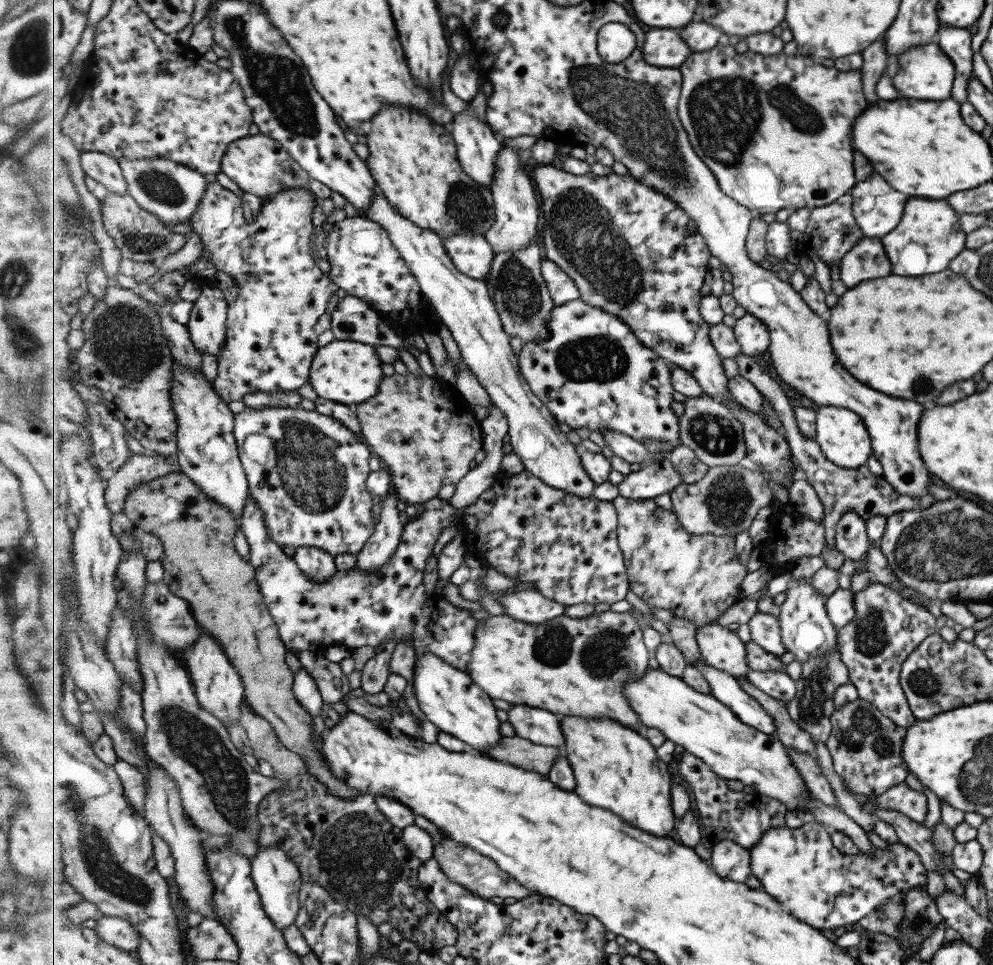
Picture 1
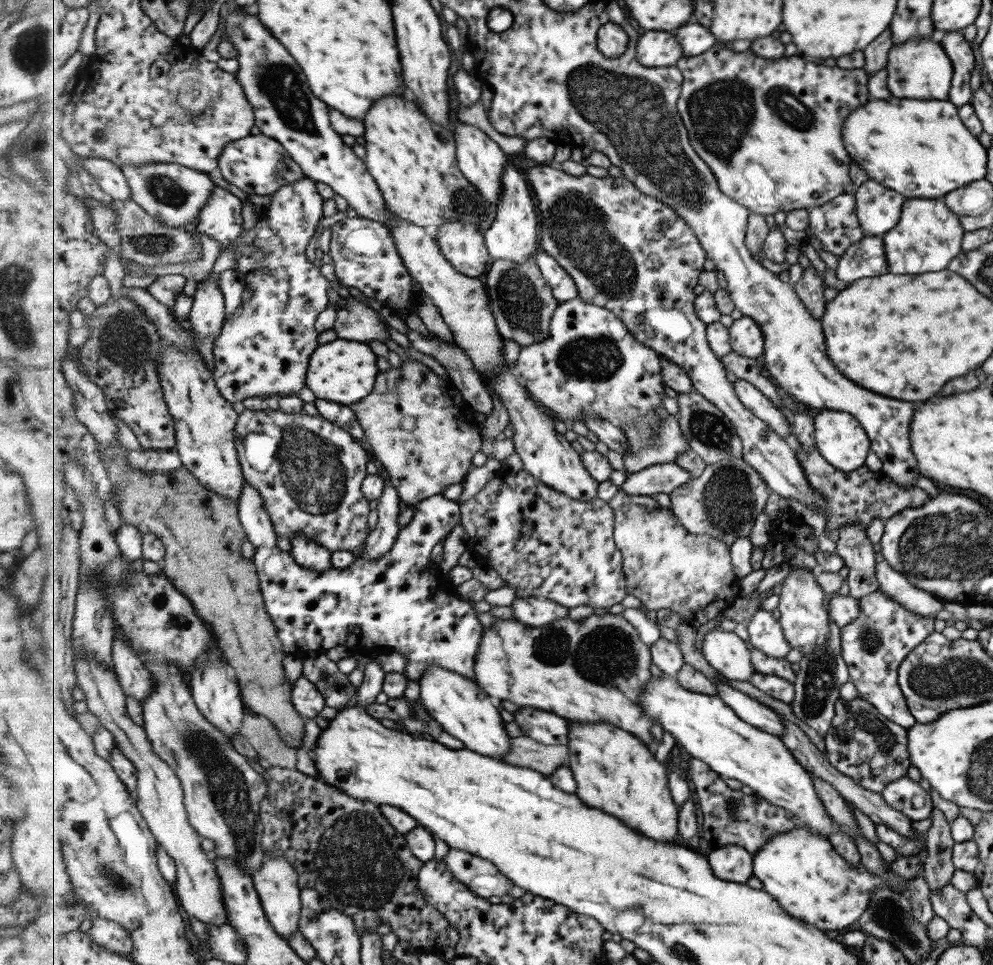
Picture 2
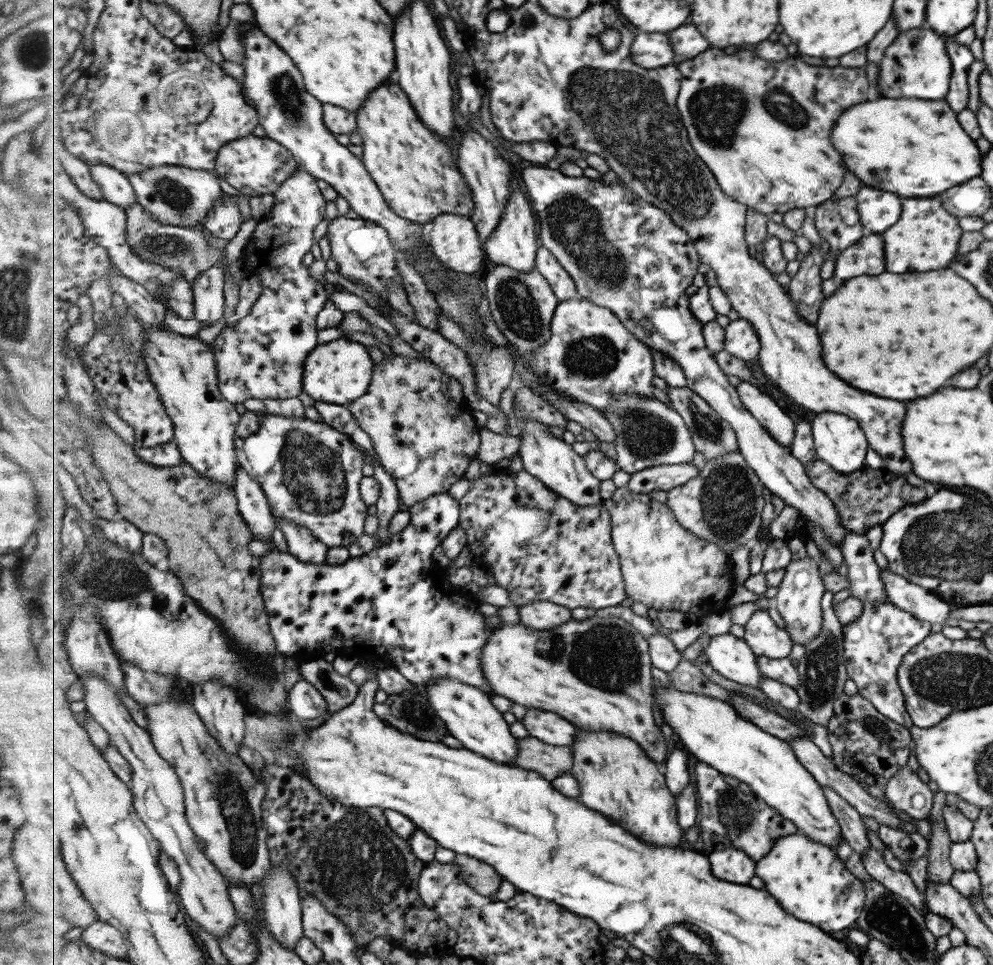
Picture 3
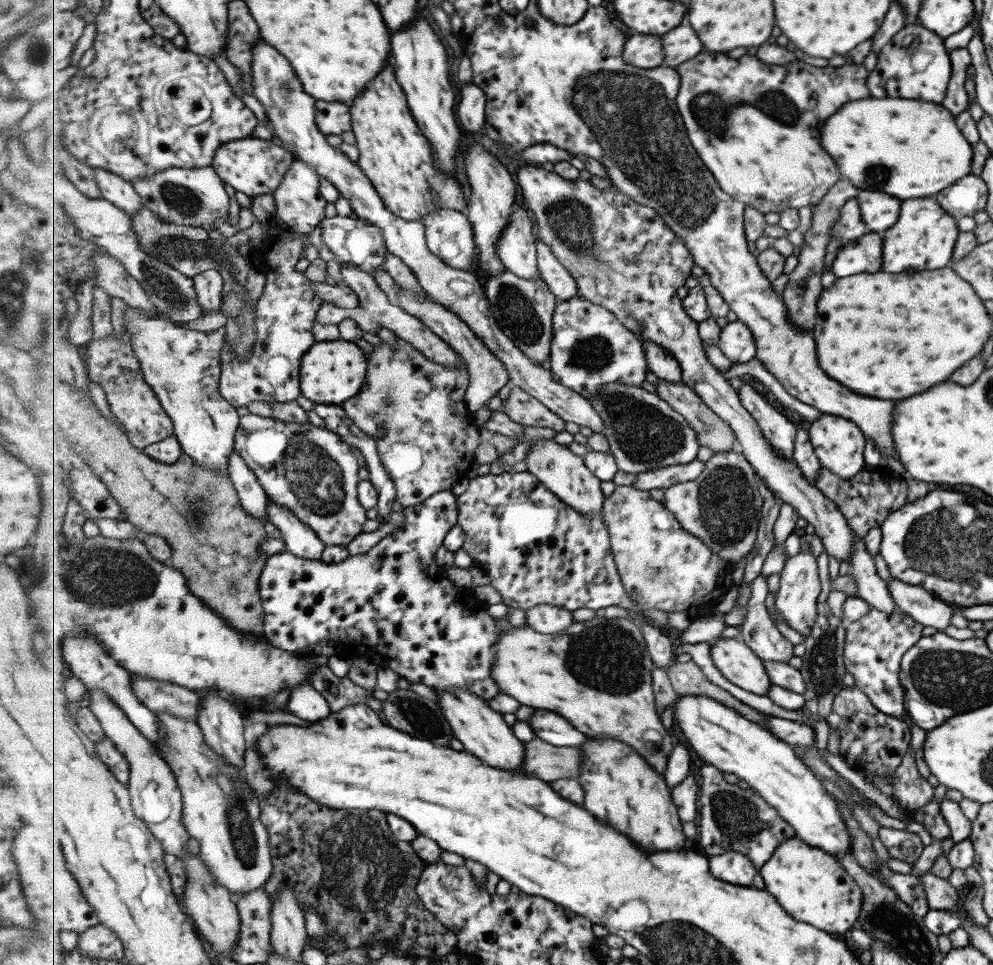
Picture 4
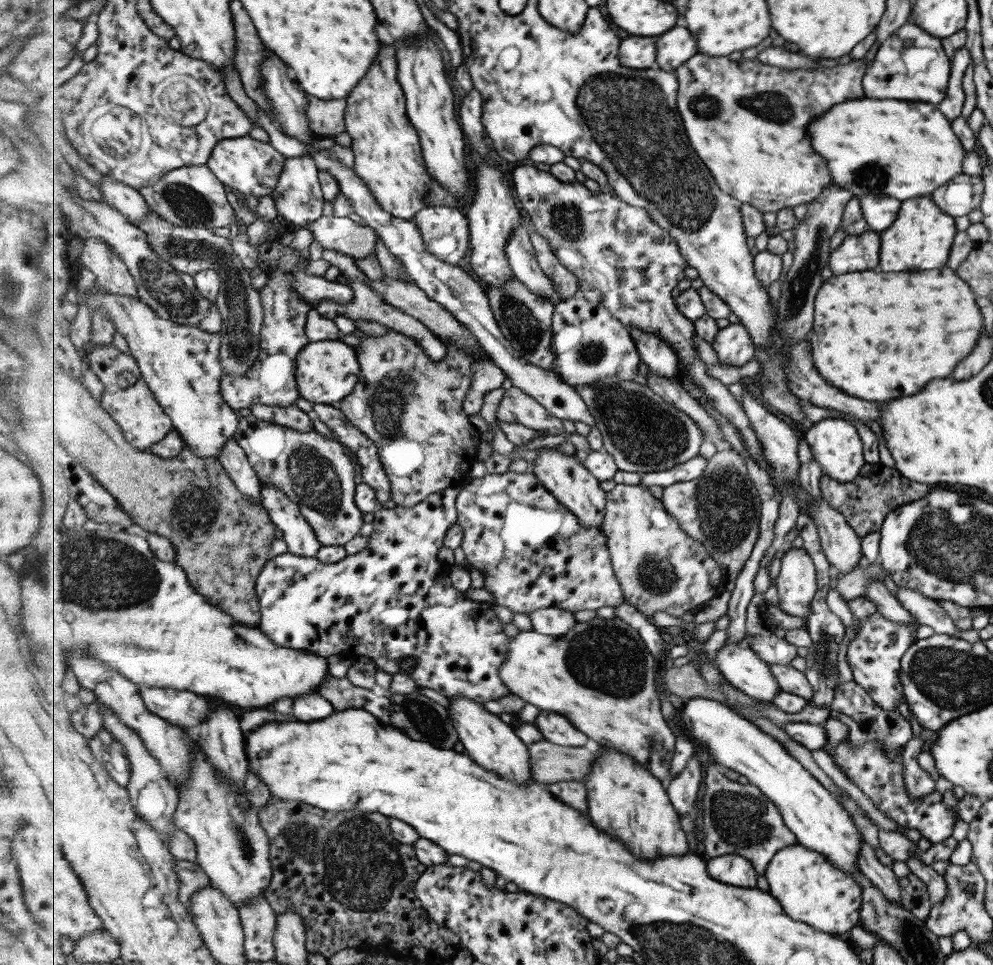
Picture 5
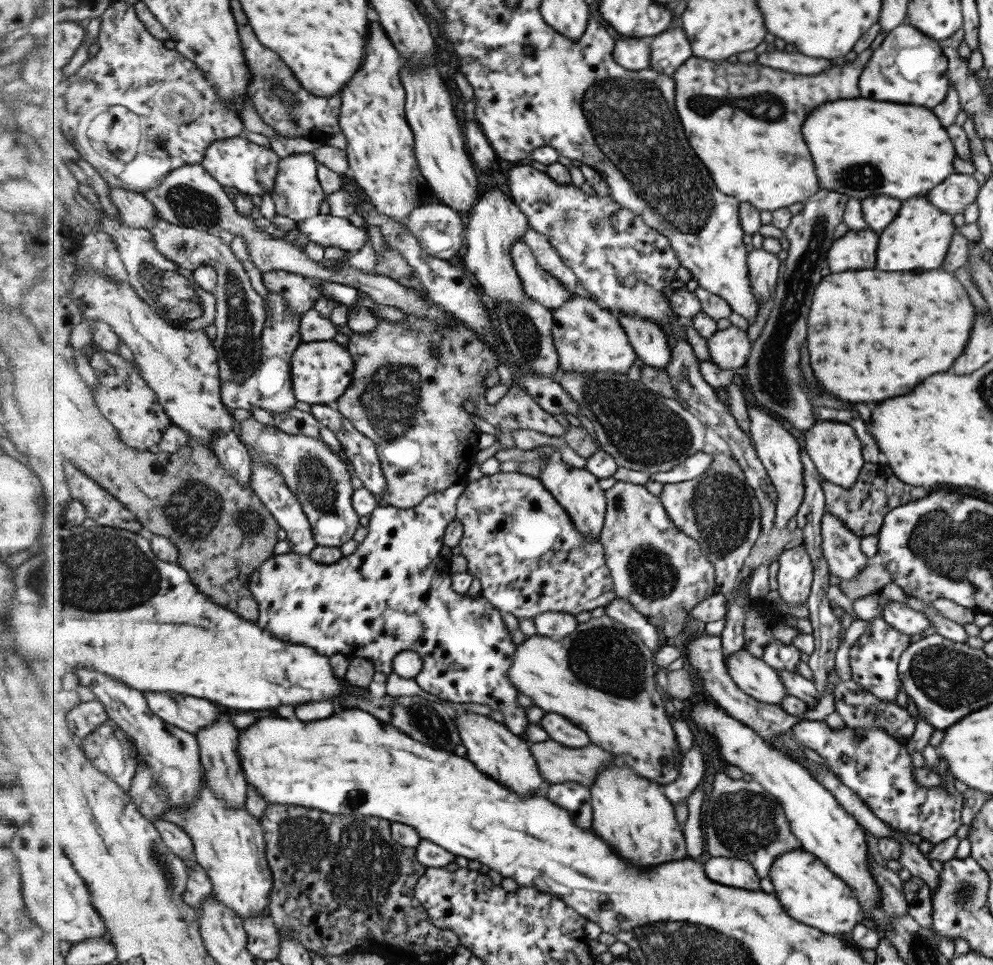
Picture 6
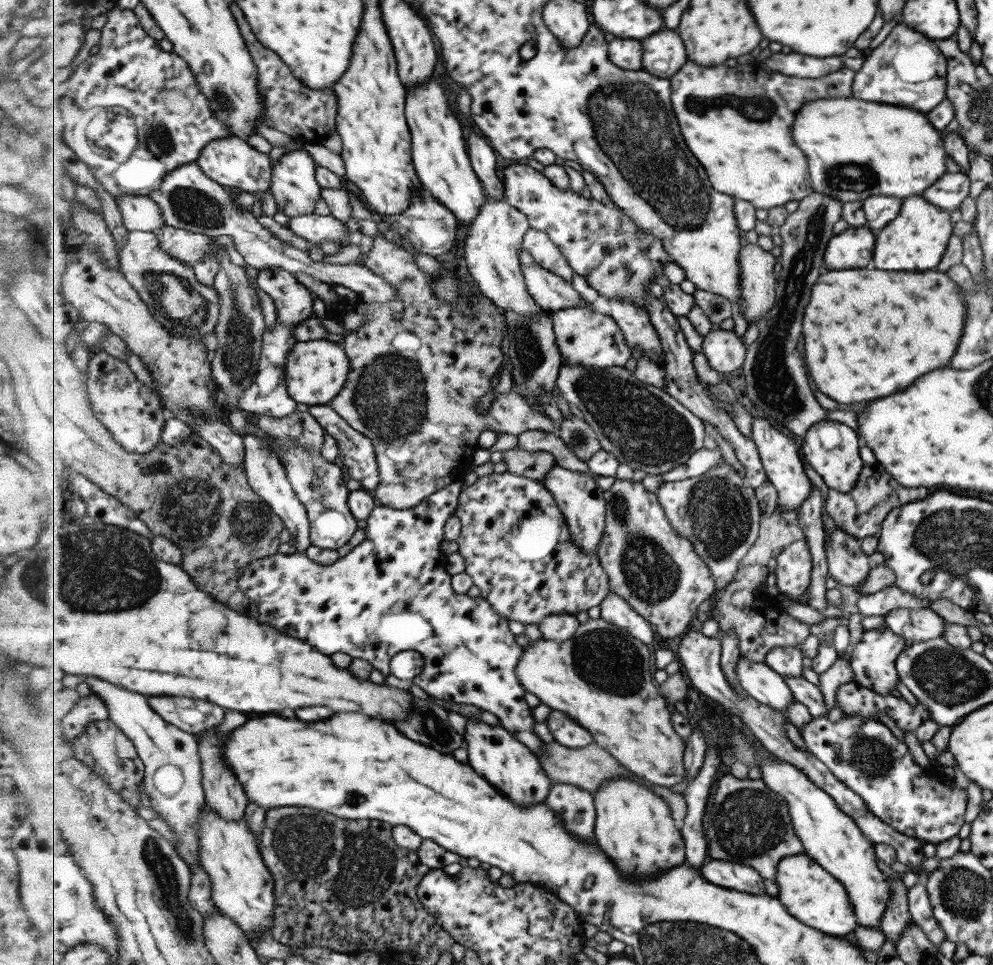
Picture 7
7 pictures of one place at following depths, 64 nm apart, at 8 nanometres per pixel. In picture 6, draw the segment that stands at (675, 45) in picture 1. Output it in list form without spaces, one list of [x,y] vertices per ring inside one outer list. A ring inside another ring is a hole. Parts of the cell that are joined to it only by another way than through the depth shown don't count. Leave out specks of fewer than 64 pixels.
[[[619,37],[614,48],[614,59],[629,70],[649,69],[653,50],[650,38]]]

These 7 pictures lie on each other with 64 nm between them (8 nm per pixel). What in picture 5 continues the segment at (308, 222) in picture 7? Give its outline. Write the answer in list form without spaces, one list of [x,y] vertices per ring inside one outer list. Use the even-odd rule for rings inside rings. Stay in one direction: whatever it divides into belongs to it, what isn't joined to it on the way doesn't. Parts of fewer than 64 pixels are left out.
[[[322,216],[308,229],[313,239],[325,249],[336,250],[353,258],[374,256],[378,232],[363,222],[353,222],[348,217]]]

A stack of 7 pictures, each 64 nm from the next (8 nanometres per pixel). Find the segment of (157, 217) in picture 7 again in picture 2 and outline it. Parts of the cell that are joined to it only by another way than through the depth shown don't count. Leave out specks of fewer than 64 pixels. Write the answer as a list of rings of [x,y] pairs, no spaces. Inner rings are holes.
[[[85,158],[83,166],[93,178],[112,196],[112,200],[129,200],[132,190],[122,167],[109,158]]]

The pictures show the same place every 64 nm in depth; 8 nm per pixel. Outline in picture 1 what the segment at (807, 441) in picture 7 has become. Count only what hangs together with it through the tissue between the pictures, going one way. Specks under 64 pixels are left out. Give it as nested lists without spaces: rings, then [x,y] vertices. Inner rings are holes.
[[[819,406],[815,410],[814,441],[819,445],[821,454],[835,466],[845,469],[857,469],[866,465],[867,458],[873,453],[873,444],[862,418],[846,408]]]

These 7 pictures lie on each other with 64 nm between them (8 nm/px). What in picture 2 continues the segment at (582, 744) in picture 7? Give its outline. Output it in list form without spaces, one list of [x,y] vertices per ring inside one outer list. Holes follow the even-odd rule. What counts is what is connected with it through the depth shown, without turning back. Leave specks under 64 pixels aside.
[[[520,708],[515,721],[525,734],[547,745],[568,745],[570,741],[569,720],[536,708]]]

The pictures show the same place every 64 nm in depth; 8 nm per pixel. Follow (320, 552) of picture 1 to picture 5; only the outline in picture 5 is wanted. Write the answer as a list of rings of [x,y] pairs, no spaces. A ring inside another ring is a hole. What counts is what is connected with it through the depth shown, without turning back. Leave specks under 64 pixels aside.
[[[260,482],[262,486],[262,505],[271,515],[274,523],[283,532],[283,539],[287,541],[290,556],[316,557],[322,547],[318,541],[314,528],[308,524],[307,519],[300,511],[300,506],[294,503],[291,498],[284,495],[284,492],[269,483]]]

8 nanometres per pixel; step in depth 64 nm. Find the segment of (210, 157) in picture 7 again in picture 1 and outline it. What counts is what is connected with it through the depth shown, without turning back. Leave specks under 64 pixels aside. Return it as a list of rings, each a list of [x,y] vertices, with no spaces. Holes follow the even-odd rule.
[[[265,134],[240,138],[231,144],[222,160],[222,172],[244,192],[267,197],[282,190],[304,187],[310,183],[310,174],[291,156],[282,142]]]

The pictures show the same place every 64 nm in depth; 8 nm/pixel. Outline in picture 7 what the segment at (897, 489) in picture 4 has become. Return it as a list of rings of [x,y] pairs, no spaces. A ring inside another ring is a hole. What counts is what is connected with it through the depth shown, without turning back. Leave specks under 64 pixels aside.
[[[876,464],[876,466],[863,466],[857,484],[848,492],[828,488],[824,510],[825,514],[831,518],[834,528],[860,540],[866,536],[877,536],[883,519],[891,510],[926,496],[927,490],[923,488],[907,490],[899,486],[889,474],[883,471],[883,468],[879,467],[879,464]]]

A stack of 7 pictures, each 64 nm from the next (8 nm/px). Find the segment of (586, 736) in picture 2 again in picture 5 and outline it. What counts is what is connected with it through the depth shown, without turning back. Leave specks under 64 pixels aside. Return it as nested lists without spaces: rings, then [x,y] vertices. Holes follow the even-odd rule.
[[[605,748],[592,766],[592,773],[586,778],[585,784],[588,788],[589,814],[595,826],[617,836],[635,856],[655,860],[662,856],[681,856],[691,852],[682,818],[669,798],[666,789],[668,783],[659,780],[628,754],[616,748]]]

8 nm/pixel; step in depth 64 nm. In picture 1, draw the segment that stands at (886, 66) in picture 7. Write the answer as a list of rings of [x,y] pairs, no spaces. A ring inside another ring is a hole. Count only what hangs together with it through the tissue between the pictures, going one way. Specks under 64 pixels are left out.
[[[929,42],[924,45],[912,46],[891,58],[891,60],[895,59],[899,68],[891,78],[891,84],[901,97],[928,101],[942,101],[950,98],[955,74],[954,66],[938,45]]]

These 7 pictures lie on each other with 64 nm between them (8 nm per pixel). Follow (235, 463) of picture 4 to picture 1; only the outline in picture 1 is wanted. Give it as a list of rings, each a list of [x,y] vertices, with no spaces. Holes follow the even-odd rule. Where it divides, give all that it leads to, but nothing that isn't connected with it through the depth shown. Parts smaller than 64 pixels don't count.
[[[252,494],[247,499],[241,525],[251,547],[251,554],[247,560],[255,567],[267,607],[289,651],[294,653],[304,650],[325,651],[335,645],[346,647],[351,651],[361,646],[373,646],[378,650],[388,636],[394,636],[398,642],[412,638],[412,645],[415,647],[418,658],[424,654],[436,654],[451,666],[467,673],[472,654],[474,654],[479,621],[473,618],[471,611],[459,608],[459,606],[453,607],[451,602],[447,602],[433,590],[429,594],[430,591],[425,586],[427,560],[431,558],[437,540],[442,536],[443,531],[462,515],[463,512],[449,501],[435,497],[425,503],[420,515],[408,520],[404,526],[402,543],[397,547],[393,558],[390,558],[390,561],[387,561],[380,569],[368,573],[362,568],[355,567],[351,570],[337,571],[335,576],[324,581],[314,581],[308,574],[305,574],[295,559],[287,554],[278,542],[275,542],[267,526],[266,514]],[[437,597],[442,600],[436,602],[433,610],[433,599]]]

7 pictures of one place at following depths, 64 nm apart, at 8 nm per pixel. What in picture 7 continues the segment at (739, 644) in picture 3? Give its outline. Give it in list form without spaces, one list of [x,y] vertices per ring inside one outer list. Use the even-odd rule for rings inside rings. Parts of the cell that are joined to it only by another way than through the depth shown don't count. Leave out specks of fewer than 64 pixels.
[[[748,658],[738,660],[737,672],[740,683],[751,697],[787,714],[795,695],[782,674],[765,661],[753,662]]]

